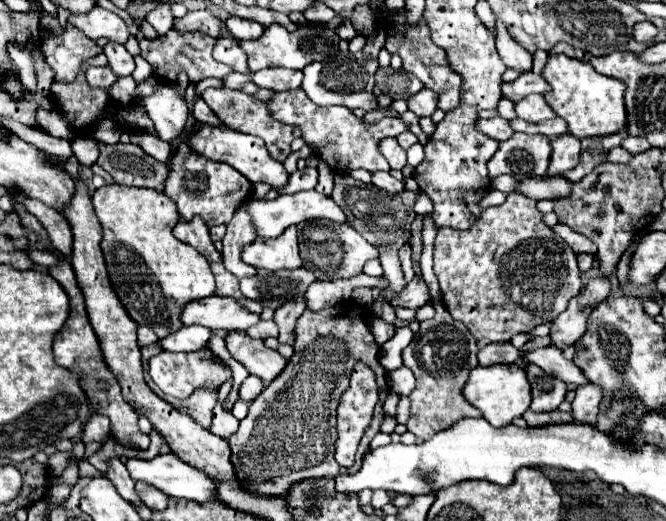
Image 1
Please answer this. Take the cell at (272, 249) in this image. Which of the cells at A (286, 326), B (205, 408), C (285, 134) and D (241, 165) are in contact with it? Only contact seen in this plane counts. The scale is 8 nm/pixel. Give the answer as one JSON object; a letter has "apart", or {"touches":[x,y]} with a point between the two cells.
{"A":"apart","B":"apart","C":"apart","D":"apart"}

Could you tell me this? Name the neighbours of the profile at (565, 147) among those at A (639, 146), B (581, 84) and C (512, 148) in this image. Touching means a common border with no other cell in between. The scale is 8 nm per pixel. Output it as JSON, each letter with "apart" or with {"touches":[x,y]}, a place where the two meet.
{"A":"apart","B":{"touches":[574,135]},"C":{"touches":[549,157]}}

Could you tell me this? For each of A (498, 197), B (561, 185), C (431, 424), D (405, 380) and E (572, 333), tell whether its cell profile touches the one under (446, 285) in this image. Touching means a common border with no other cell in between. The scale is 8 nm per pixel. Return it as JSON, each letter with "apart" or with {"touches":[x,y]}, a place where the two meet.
{"A":{"touches":[496,205]},"B":{"touches":[526,195]},"C":{"touches":[462,322]},"D":"apart","E":{"touches":[565,308]}}

